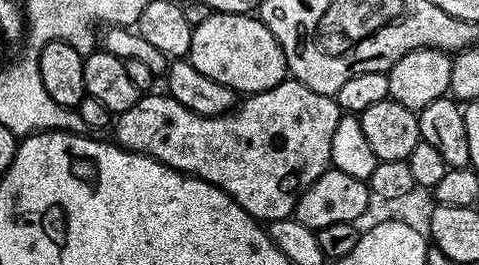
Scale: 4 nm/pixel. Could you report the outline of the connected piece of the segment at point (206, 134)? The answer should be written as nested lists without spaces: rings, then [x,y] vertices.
[[[285,78],[270,90],[245,95],[235,110],[218,116],[203,116],[186,110],[182,102],[167,94],[148,95],[152,94],[141,95],[130,110],[115,117],[115,143],[218,186],[231,200],[238,202],[242,210],[261,222],[291,217],[301,191],[309,188],[331,165],[330,142],[334,139],[334,126],[338,126],[342,109],[333,97],[318,94],[297,80]]]

